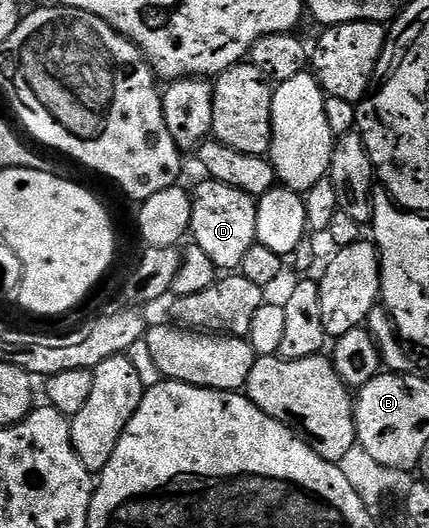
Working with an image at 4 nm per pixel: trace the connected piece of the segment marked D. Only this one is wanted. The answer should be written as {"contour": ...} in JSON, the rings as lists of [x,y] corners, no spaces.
{"contour":[[[205,178],[204,183],[200,183],[196,187],[196,191],[191,192],[192,196],[192,225],[190,228],[190,239],[195,246],[202,249],[202,253],[206,253],[206,257],[210,257],[210,261],[214,261],[214,265],[224,273],[235,272],[242,265],[242,257],[246,257],[246,253],[250,253],[250,249],[256,242],[256,204],[257,200],[253,196],[242,193],[242,189],[234,189],[234,185],[222,185],[222,181],[217,179]]]}

